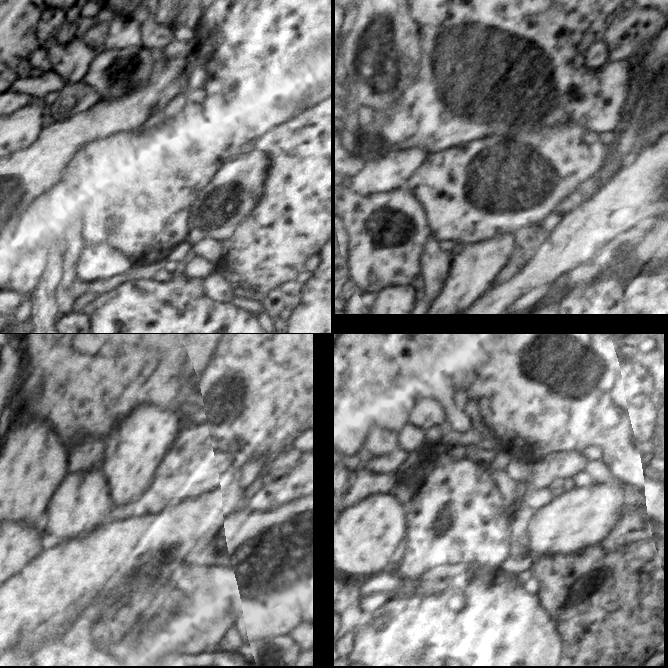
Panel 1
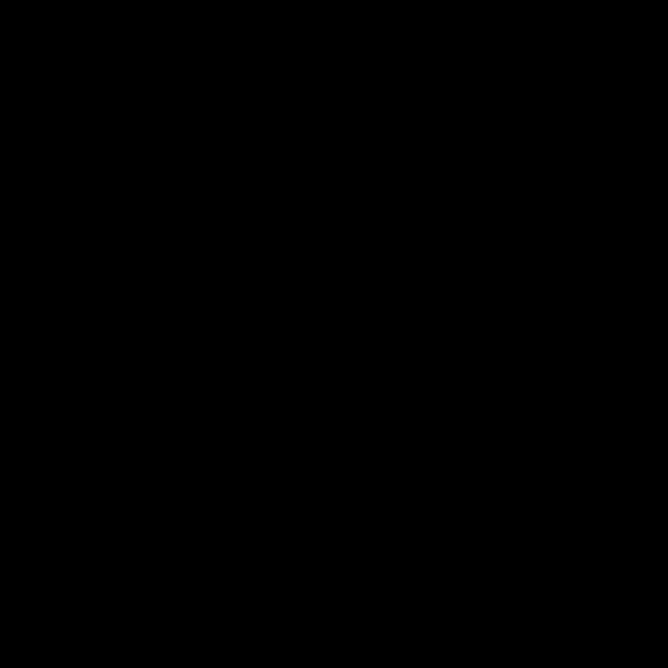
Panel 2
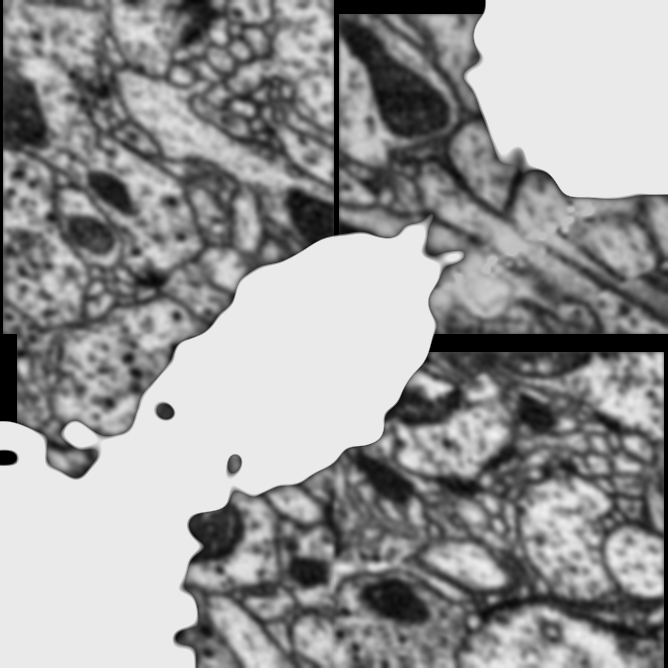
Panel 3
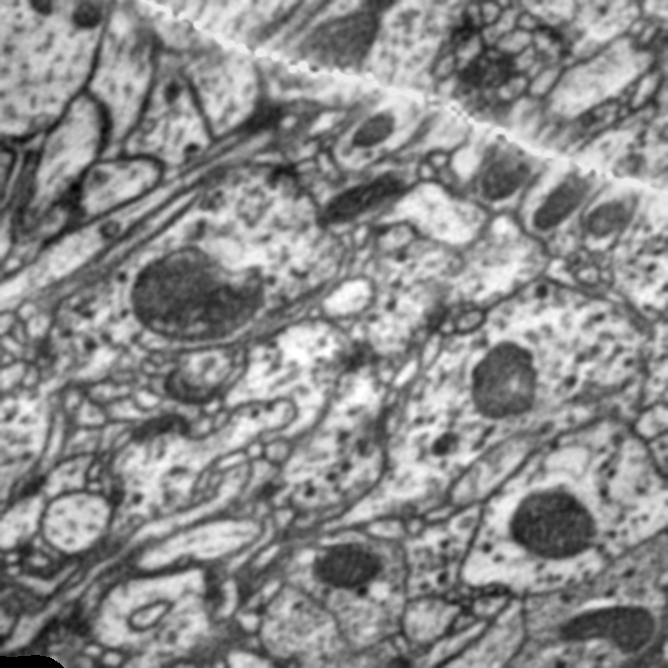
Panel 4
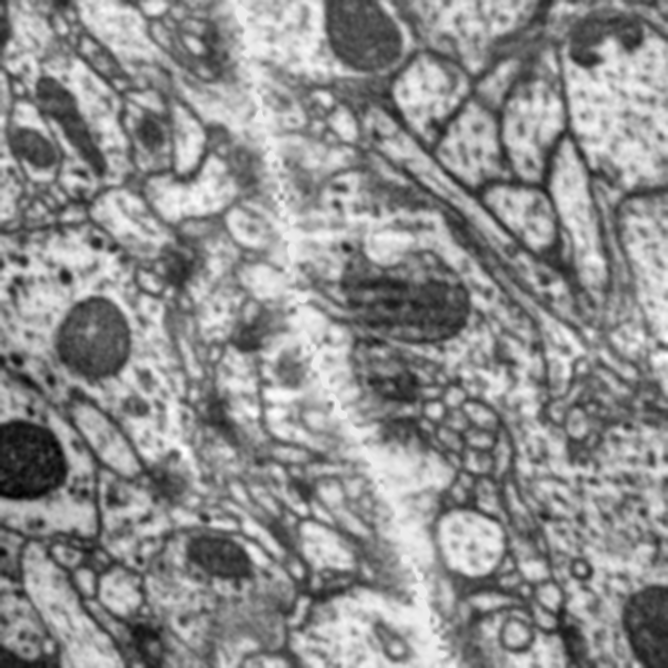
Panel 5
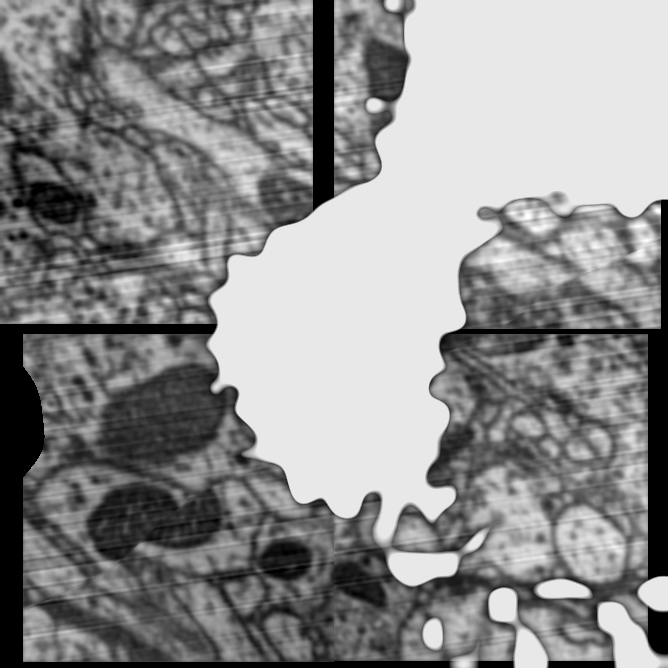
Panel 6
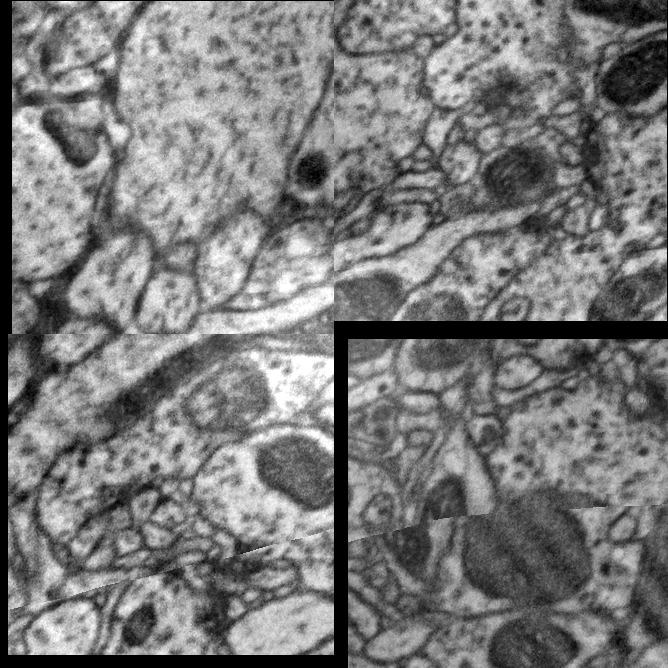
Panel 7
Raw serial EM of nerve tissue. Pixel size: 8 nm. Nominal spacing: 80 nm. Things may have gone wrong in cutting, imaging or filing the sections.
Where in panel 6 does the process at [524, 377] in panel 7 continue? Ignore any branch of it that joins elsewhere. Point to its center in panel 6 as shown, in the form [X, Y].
[180, 250]

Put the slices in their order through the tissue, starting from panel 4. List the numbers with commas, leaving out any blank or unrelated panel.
4, 5, 3, 6, 1, 7

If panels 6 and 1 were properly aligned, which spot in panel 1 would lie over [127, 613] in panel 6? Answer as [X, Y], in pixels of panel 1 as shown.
[553, 283]

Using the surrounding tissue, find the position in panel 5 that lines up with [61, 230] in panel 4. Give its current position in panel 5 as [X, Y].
[556, 261]

